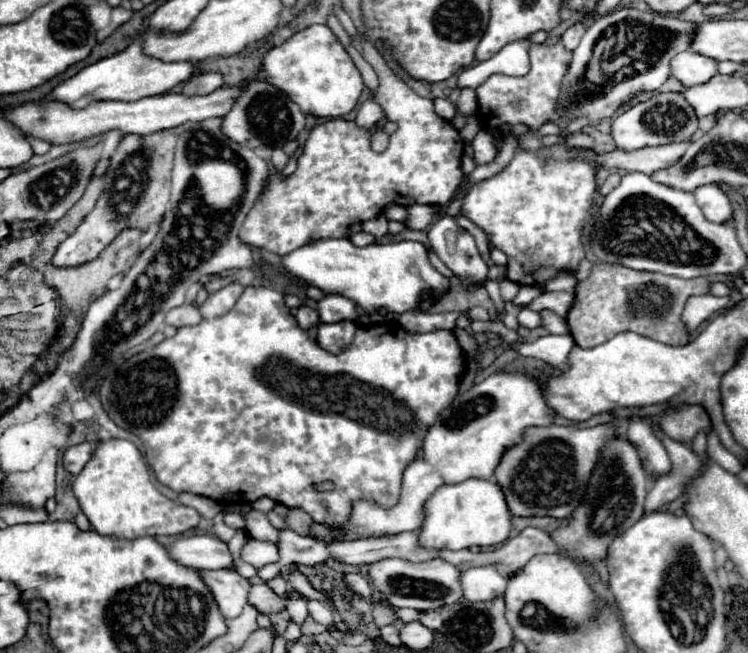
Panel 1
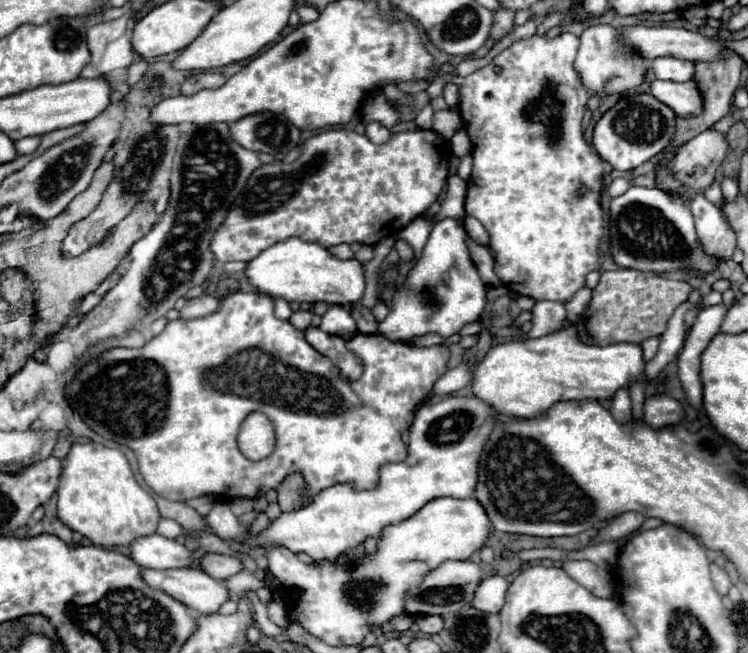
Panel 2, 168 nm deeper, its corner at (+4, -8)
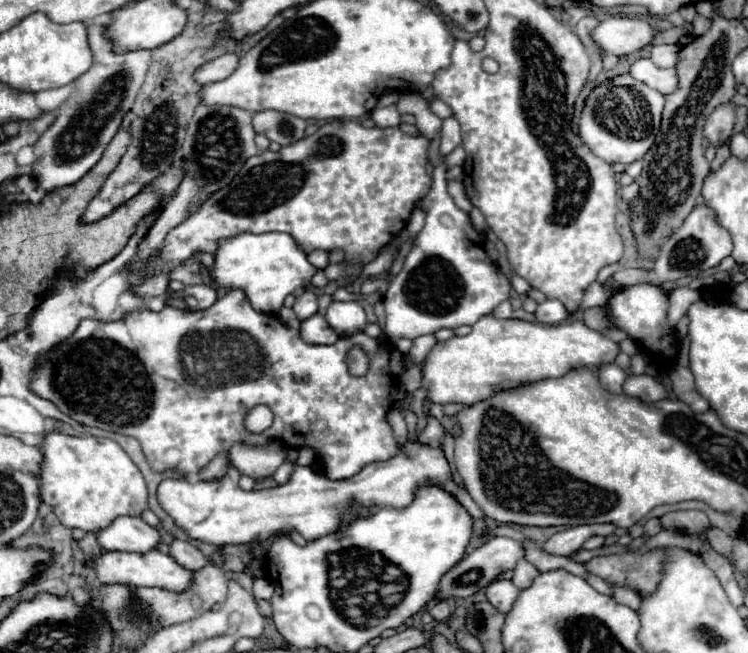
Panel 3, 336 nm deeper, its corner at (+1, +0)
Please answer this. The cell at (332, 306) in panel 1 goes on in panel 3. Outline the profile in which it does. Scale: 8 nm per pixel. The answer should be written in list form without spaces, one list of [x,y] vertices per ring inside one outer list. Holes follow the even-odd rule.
[[[331,302],[325,314],[329,326],[337,330],[339,336],[351,336],[355,332],[363,332],[367,326],[365,310],[359,302]]]

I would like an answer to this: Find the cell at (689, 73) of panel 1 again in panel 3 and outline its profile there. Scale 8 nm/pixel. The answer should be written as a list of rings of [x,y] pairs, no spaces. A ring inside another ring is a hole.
[[[655,44],[651,48],[651,60],[659,68],[675,68],[679,62],[679,46],[675,44]]]

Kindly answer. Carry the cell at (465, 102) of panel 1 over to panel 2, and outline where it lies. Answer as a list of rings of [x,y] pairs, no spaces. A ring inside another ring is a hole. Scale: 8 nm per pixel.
[[[450,110],[434,112],[432,122],[434,122],[432,130],[434,130],[440,138],[446,138],[446,140],[450,140],[450,138],[456,134],[456,130],[462,128],[460,114],[458,114],[458,112],[450,112]]]

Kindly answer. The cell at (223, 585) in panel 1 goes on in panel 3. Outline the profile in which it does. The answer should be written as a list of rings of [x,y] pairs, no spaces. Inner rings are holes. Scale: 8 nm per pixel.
[[[153,550],[149,554],[135,554],[135,552],[105,552],[93,562],[95,578],[103,584],[113,582],[127,582],[133,586],[155,586],[169,592],[185,592],[193,584],[193,572],[177,564],[169,554],[161,550]]]

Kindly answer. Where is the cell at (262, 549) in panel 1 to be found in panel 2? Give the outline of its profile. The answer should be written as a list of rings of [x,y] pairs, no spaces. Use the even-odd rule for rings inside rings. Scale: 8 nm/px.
[[[206,554],[198,560],[198,568],[210,574],[212,578],[224,580],[236,572],[242,570],[242,562],[232,556],[220,556],[220,554]]]

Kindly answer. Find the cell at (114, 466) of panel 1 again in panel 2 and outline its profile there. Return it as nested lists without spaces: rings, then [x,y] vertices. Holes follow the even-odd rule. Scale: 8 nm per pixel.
[[[96,442],[72,444],[62,460],[58,484],[58,518],[64,526],[86,536],[94,546],[128,546],[134,538],[152,534],[160,520],[156,502],[136,482],[126,456]]]

